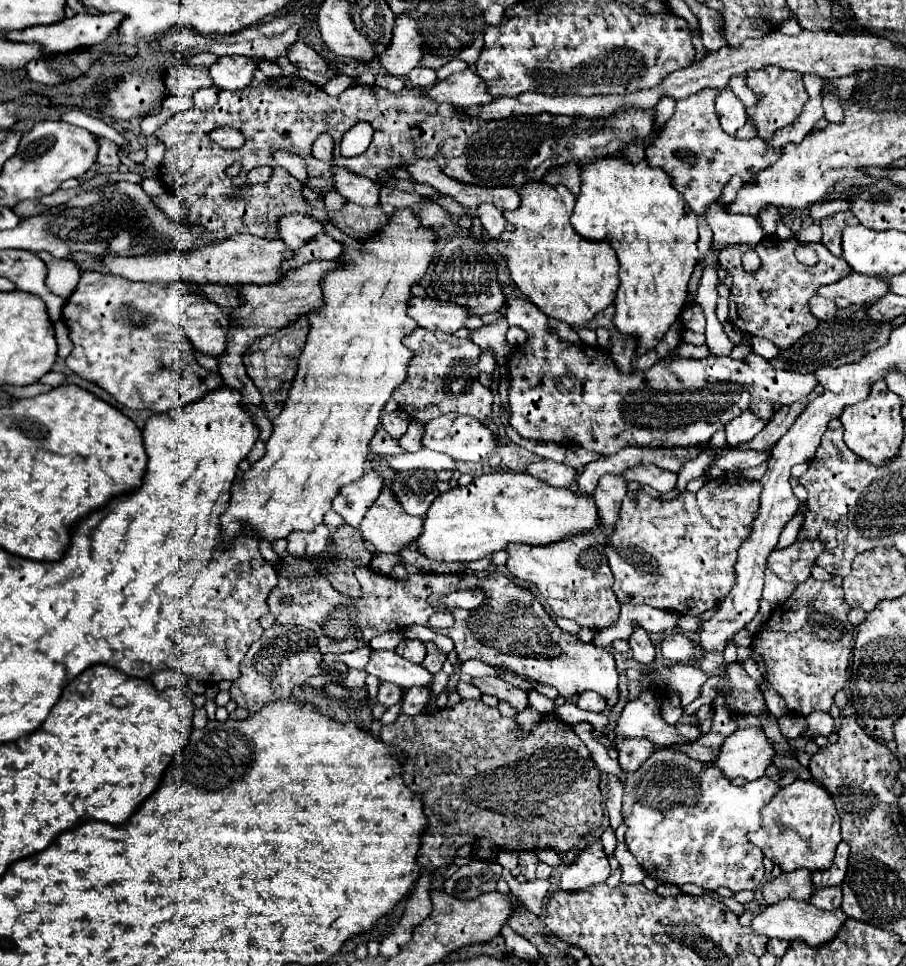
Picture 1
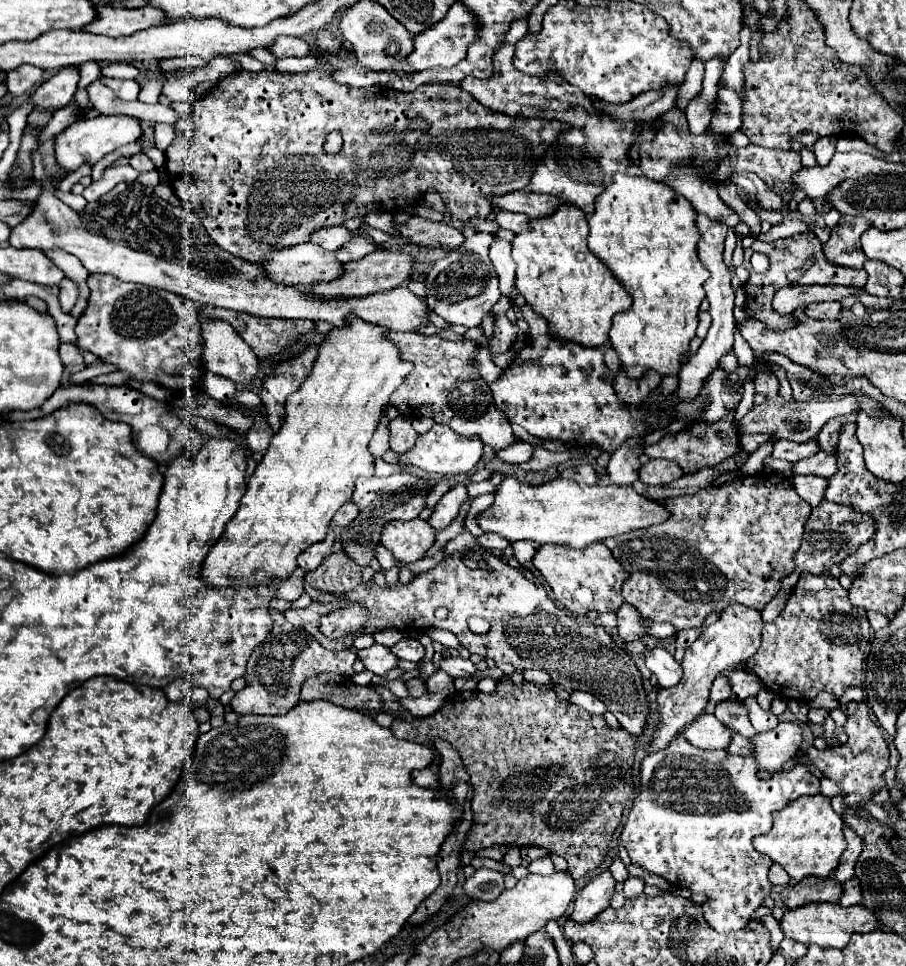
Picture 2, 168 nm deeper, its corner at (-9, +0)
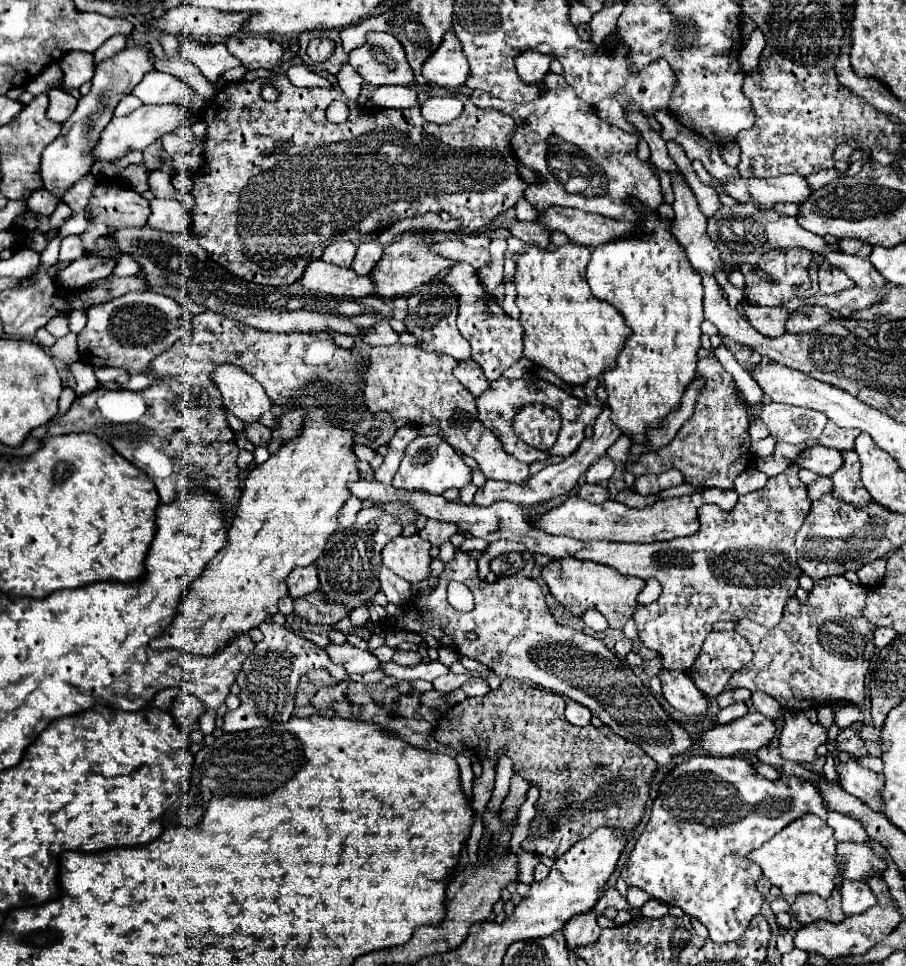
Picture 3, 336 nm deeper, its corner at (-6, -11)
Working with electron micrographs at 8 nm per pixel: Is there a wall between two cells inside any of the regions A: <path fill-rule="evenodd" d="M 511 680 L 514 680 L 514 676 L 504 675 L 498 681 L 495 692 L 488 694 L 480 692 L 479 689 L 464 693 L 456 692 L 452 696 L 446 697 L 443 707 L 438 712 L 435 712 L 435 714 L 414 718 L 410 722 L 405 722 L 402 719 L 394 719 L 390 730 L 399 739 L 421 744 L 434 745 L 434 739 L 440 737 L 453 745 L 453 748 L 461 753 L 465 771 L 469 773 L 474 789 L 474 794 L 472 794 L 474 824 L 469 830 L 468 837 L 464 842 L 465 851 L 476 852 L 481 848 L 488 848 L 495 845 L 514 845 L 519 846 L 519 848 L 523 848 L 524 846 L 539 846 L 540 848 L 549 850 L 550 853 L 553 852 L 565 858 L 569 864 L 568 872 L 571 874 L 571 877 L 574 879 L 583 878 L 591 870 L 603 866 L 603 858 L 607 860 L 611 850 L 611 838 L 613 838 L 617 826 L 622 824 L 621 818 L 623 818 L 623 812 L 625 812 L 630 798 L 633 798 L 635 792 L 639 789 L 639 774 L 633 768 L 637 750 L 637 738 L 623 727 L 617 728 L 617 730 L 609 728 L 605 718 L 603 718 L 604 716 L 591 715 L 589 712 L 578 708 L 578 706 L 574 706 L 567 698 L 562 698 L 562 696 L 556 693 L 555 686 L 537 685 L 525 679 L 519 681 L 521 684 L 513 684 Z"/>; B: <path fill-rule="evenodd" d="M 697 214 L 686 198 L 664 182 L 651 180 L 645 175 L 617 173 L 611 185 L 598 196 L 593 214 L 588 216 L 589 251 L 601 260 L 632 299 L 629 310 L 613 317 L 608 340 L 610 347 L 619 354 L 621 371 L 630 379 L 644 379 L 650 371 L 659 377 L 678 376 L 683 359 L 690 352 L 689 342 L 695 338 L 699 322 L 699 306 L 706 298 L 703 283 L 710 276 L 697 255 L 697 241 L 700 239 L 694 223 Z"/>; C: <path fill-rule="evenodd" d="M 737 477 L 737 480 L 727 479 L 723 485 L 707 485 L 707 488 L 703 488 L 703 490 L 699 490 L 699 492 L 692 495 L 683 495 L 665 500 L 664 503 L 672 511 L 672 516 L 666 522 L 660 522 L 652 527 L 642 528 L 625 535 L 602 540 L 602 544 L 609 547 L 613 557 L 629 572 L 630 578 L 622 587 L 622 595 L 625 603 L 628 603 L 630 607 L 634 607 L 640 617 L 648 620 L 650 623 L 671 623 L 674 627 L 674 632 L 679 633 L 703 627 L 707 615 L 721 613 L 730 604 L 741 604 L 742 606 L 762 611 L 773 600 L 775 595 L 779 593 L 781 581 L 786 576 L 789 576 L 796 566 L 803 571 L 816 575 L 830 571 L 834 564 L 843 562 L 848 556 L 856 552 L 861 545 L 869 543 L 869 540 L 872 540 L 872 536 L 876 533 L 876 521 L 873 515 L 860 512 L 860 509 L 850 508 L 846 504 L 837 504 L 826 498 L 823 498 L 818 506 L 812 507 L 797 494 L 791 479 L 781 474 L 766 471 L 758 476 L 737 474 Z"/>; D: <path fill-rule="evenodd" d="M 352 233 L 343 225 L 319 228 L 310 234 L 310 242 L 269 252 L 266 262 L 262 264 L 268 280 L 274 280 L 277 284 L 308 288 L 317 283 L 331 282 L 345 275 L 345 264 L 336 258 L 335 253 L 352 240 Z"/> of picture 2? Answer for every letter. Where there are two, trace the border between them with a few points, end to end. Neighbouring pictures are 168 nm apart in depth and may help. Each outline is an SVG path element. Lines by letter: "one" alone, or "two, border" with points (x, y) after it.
A: one
B: one
C: two, border (812, 507), (803, 526), (799, 547), (793, 557), (796, 565)
D: two, border (310, 242), (316, 243), (334, 253)

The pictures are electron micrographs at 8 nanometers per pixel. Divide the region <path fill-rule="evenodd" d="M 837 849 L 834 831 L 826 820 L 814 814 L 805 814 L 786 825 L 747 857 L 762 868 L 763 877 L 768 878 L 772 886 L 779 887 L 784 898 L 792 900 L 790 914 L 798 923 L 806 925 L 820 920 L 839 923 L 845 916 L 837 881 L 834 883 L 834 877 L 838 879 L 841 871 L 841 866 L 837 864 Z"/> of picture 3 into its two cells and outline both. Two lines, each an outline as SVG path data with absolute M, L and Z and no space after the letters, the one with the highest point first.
M805 814L786 825L782 831L755 851L751 851L747 857L762 868L763 877L768 878L772 886L779 887L784 898L792 900L801 893L810 893L820 895L822 899L829 899L837 886L834 877L838 879L841 871L841 866L837 864L837 849L834 831L826 820L814 814Z
M837 886L829 899L822 899L816 894L801 893L792 899L791 906L791 916L801 925L820 920L839 923L845 918L841 906L841 893Z

